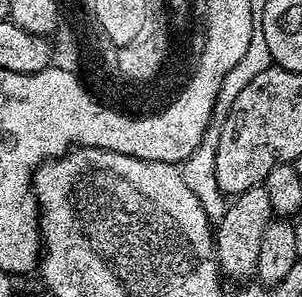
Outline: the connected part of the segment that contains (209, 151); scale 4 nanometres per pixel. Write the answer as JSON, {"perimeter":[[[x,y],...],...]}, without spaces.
{"perimeter":[[[253,27],[250,46],[247,48],[246,54],[242,54],[242,59],[238,61],[238,66],[234,66],[234,70],[230,70],[226,74],[226,78],[222,78],[222,86],[218,90],[216,101],[214,102],[212,121],[209,122],[208,129],[202,134],[202,142],[198,142],[194,154],[190,154],[188,159],[179,165],[179,170],[186,182],[186,186],[202,202],[202,210],[206,210],[209,221],[218,222],[222,218],[226,207],[225,193],[220,191],[216,181],[216,155],[220,145],[220,127],[226,122],[228,111],[234,102],[234,98],[238,98],[238,94],[242,90],[246,90],[246,86],[250,86],[250,82],[254,82],[254,78],[258,73],[271,67],[273,67],[273,62],[270,46],[266,46],[266,38],[262,34],[260,27]]]}

